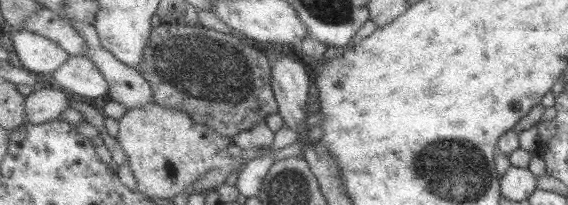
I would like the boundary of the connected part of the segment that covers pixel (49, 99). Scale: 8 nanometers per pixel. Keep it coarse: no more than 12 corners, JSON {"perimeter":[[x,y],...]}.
{"perimeter":[[41,87],[27,97],[26,124],[62,117],[71,94]]}

